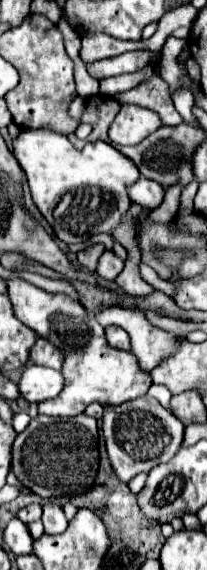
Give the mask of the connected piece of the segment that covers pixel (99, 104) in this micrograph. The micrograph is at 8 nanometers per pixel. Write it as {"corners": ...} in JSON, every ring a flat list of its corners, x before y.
{"corners":[[90,96,86,98,86,110,80,118,80,122,92,124,92,134,88,140,108,140,108,126,114,120,114,110,116,110,116,100,106,98,106,96]]}

